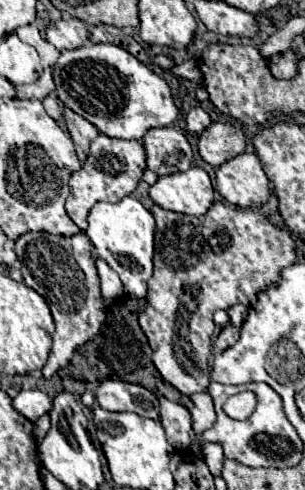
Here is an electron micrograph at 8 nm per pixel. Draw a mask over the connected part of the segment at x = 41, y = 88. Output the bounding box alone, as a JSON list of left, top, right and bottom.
[16,68,55,100]

